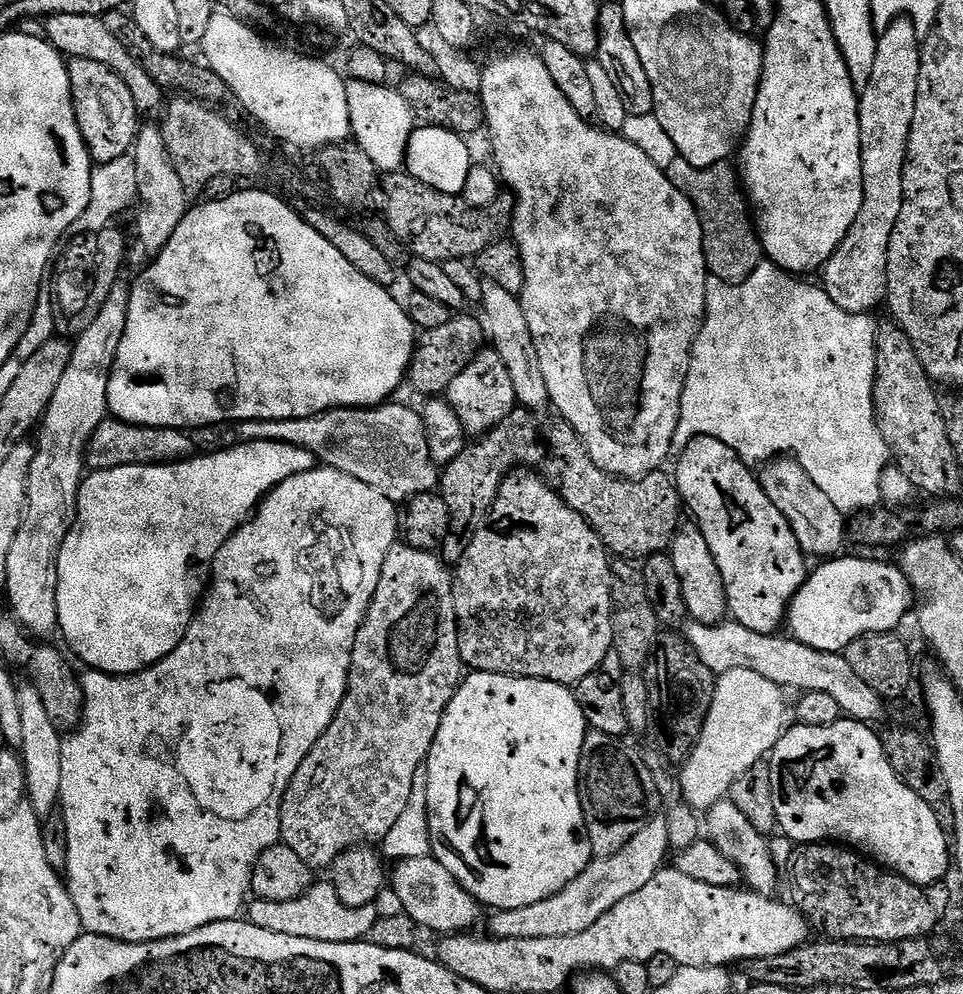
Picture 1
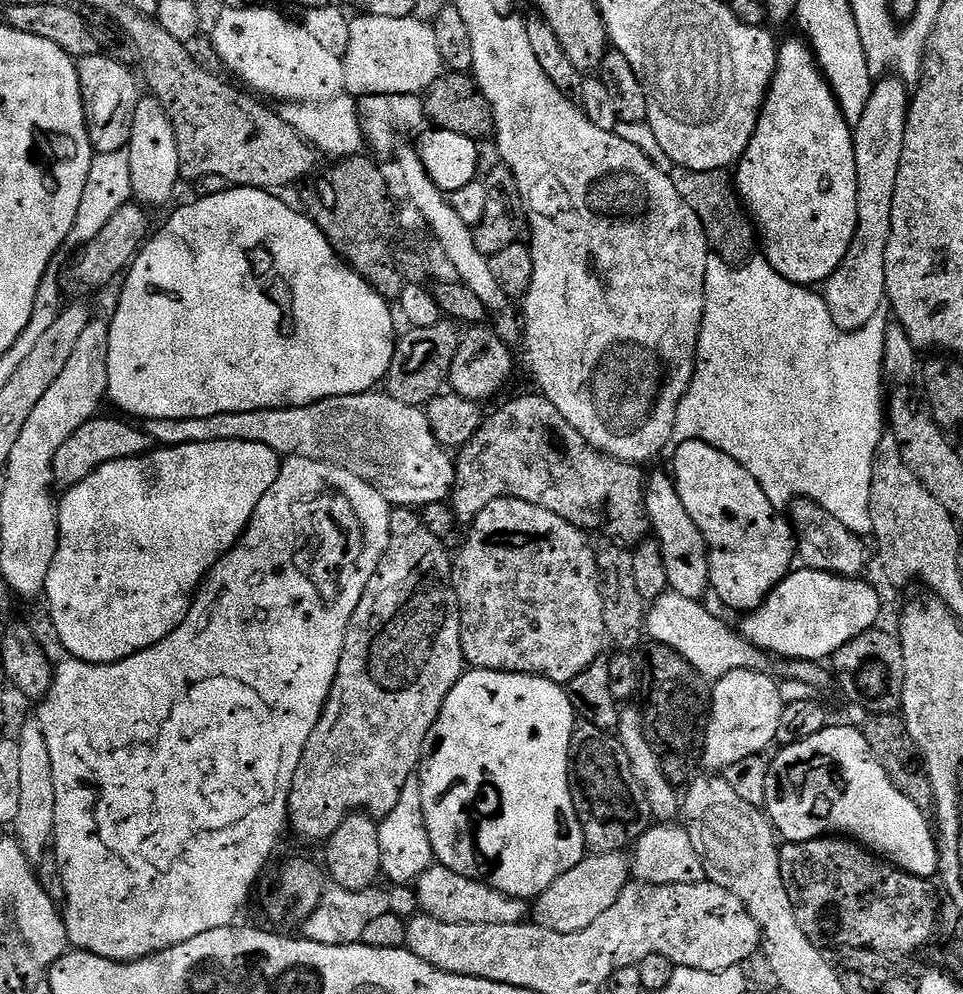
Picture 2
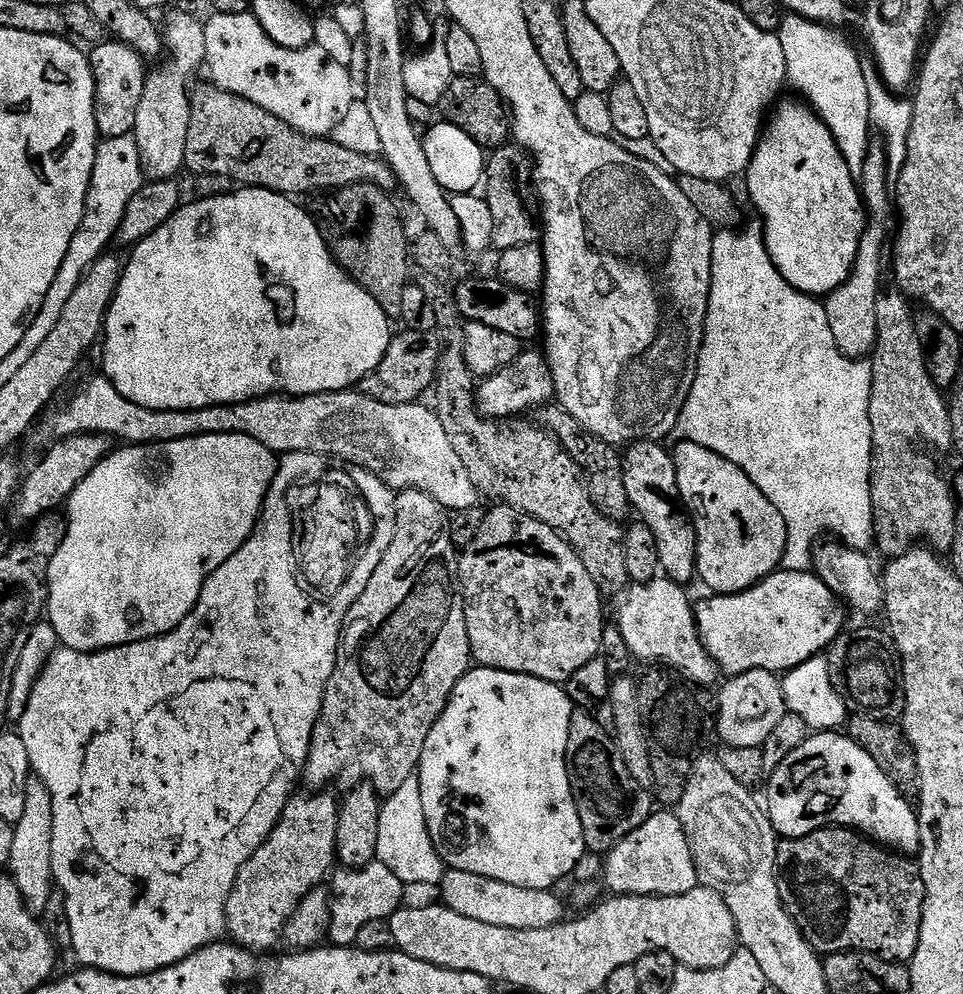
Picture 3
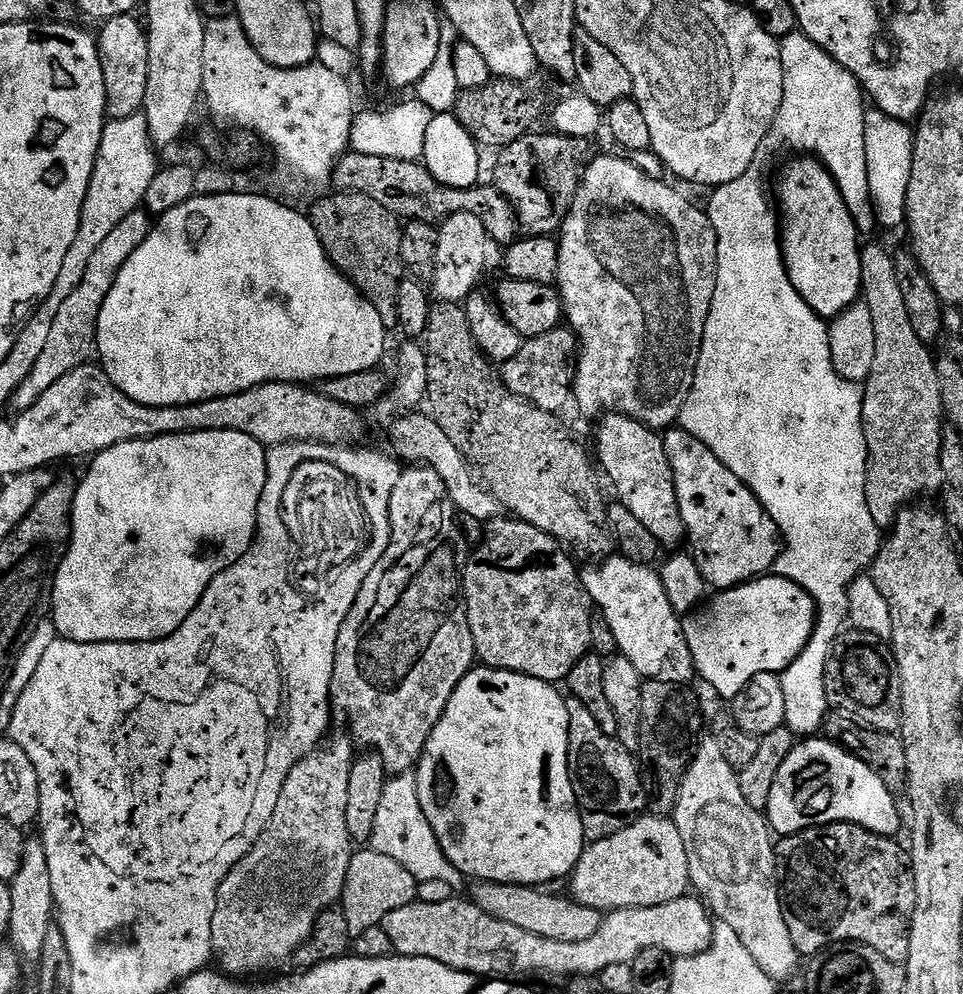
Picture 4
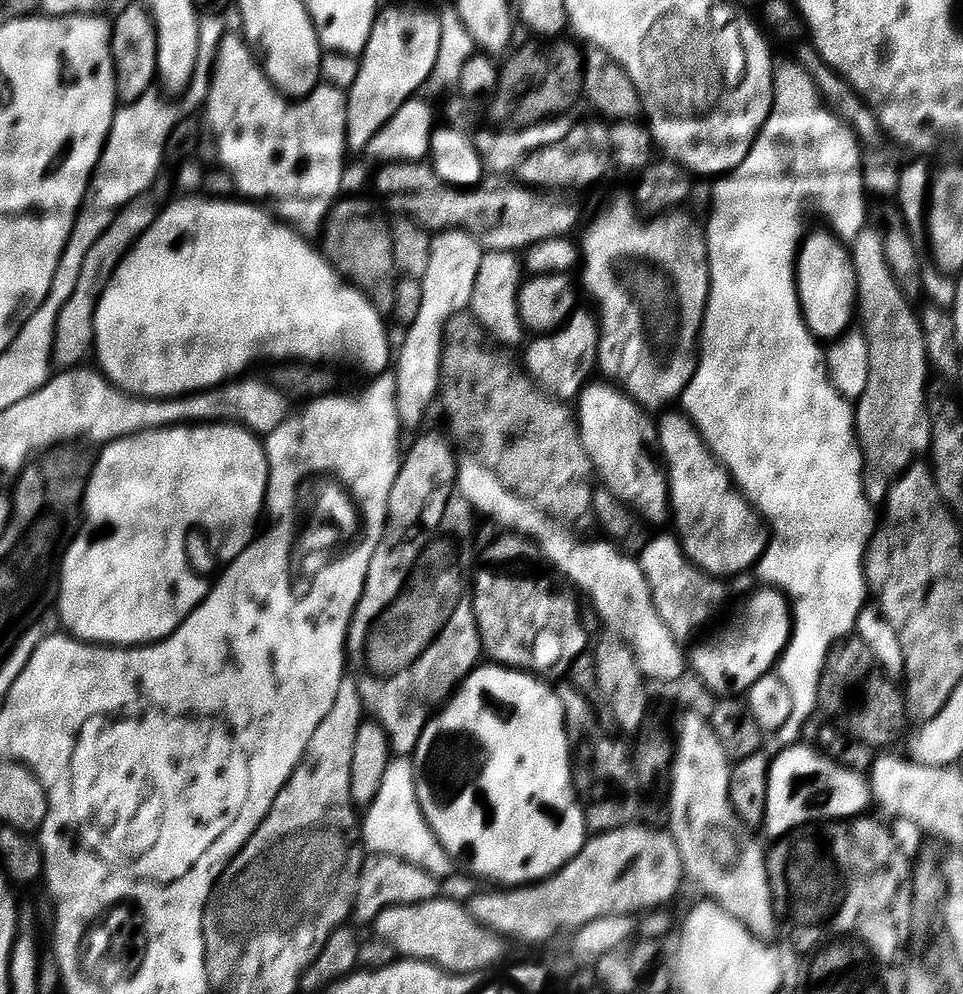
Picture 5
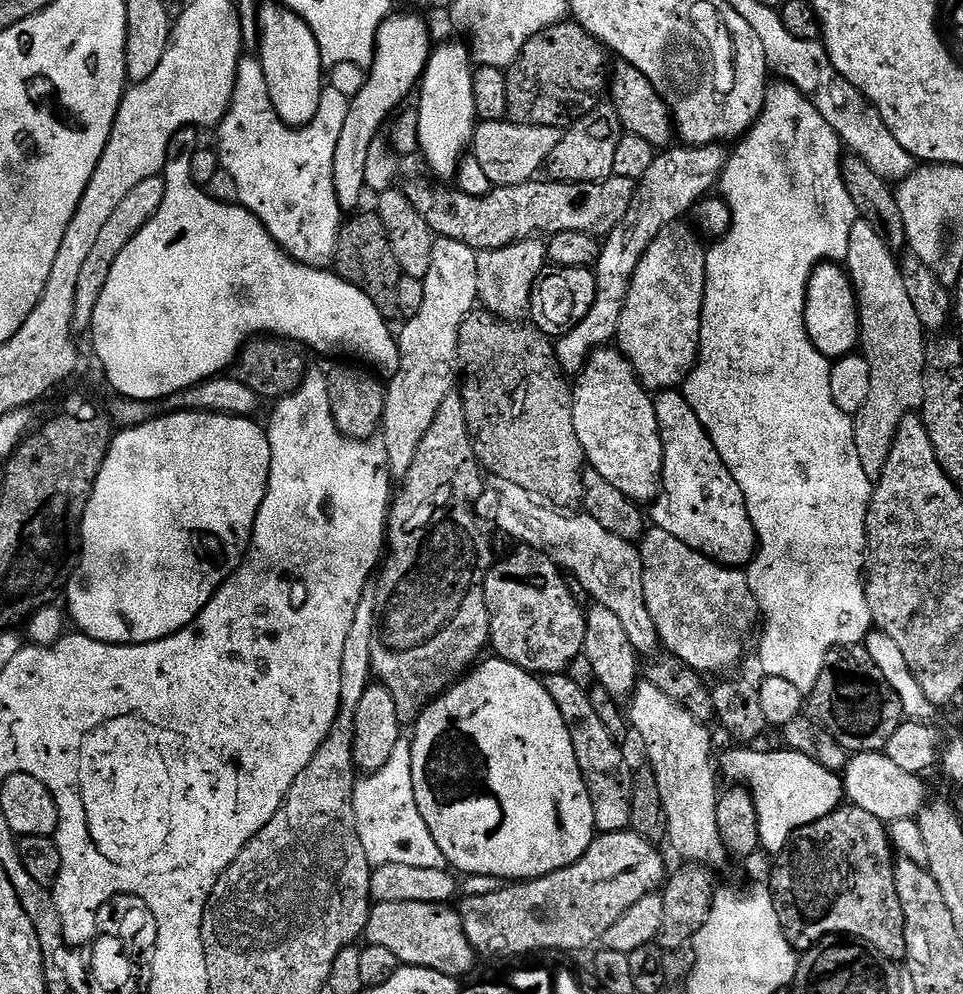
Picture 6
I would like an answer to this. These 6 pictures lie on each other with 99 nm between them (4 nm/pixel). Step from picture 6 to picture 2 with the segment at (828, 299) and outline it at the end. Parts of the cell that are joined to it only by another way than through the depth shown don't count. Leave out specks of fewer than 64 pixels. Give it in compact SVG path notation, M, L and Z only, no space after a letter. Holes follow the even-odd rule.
M800 40L779 45L774 78L764 97L754 134L735 165L734 183L745 209L754 217L768 264L791 284L820 286L838 270L856 233L858 166L854 162L853 125L842 114L811 47Z

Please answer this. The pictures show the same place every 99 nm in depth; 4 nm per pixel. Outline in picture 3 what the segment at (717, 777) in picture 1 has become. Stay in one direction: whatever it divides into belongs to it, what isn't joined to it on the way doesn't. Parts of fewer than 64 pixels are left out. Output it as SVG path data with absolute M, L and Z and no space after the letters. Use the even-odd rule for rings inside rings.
M750 670L741 676L723 681L724 689L718 692L718 711L714 716L714 732L720 735L729 748L759 748L766 738L774 734L774 726L786 715L783 686L779 675L766 670Z

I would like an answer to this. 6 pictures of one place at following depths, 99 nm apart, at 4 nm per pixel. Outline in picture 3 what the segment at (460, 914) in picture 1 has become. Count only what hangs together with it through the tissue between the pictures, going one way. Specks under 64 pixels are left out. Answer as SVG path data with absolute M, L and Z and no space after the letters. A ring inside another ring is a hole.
M457 868L445 871L444 877L440 880L439 885L440 898L445 908L454 910L454 914L463 914L465 918L474 918L474 922L486 922L486 926L502 926L506 930L546 930L547 928L552 928L555 924L563 924L566 919L564 904L555 896L557 893L552 890L530 890L526 886L510 886L510 882L498 882L494 878L482 878L482 874L470 874Z

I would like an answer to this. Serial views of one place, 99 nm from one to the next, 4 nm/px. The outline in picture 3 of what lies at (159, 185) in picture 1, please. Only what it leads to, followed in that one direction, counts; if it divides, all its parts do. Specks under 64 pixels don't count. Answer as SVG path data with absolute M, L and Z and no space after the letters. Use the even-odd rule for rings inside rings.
M176 12L169 18L168 25L163 25L162 31L164 47L167 55L172 55L172 60L165 59L161 68L153 72L151 69L145 75L134 133L134 150L140 156L140 165L149 181L171 180L179 177L184 168L186 134L190 134L192 79L196 76L196 68L203 69L206 64L206 34L198 17L188 12Z

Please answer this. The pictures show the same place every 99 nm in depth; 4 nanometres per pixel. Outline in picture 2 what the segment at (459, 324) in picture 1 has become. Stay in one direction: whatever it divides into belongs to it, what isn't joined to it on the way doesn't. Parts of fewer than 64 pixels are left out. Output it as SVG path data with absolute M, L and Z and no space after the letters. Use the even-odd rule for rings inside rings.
M441 322L425 328L413 328L405 333L405 336L403 333L399 337L390 370L382 384L388 395L398 402L418 408L428 405L434 397L441 395L443 388L440 387L445 387L454 354L458 354L462 332L455 323Z

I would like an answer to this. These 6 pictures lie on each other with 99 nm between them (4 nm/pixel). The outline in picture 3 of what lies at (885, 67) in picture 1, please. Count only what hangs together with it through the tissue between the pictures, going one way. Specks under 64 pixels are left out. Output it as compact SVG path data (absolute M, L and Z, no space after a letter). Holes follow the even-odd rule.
M869 147L864 169L858 177L858 187L863 207L866 209L866 223L856 261L850 270L847 282L829 292L823 301L826 318L830 318L830 330L834 333L834 342L838 342L838 350L842 350L842 354L846 354L851 360L867 357L876 346L878 334L878 294L882 290L880 278L884 272L886 274L884 243L887 240L889 243L888 223L891 220L893 223L894 220L894 196L890 191L890 177L883 147Z

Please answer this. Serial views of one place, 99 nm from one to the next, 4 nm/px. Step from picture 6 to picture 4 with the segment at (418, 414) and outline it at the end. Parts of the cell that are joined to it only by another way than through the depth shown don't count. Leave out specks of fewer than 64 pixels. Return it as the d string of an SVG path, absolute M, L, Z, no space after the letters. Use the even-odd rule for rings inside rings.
M459 212L453 216L443 217L437 234L435 252L435 275L431 277L431 291L436 291L435 299L449 304L460 304L468 299L471 292L481 287L480 279L484 271L492 264L492 259L499 257L501 245L495 244L486 230L486 226L474 214Z

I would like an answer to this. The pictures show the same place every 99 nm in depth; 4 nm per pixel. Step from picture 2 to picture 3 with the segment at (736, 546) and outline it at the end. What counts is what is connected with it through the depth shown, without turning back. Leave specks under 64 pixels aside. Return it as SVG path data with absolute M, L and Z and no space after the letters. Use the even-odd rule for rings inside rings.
M681 439L679 443L672 452L672 461L678 474L681 501L696 527L696 575L699 583L704 583L709 593L718 596L744 592L783 565L784 551L788 545L786 522L768 501L766 494L762 494L762 490L758 490L758 486L754 486L754 482L750 482L750 478L746 478L738 466L734 466L734 462L726 462L726 458L714 450L706 450L706 446L698 446L689 440Z

